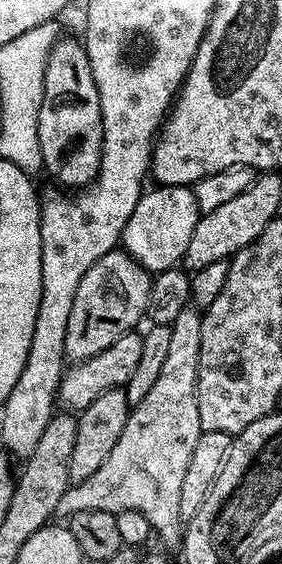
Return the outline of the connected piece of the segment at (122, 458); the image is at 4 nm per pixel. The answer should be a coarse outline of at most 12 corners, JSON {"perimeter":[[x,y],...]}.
{"perimeter":[[200,316],[57,516],[142,513],[181,546],[182,481],[201,432]]}

